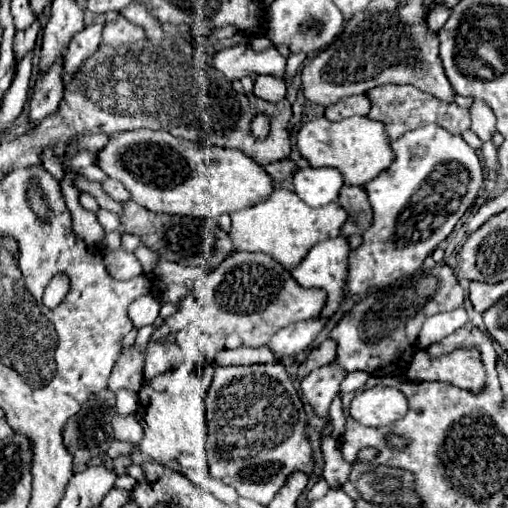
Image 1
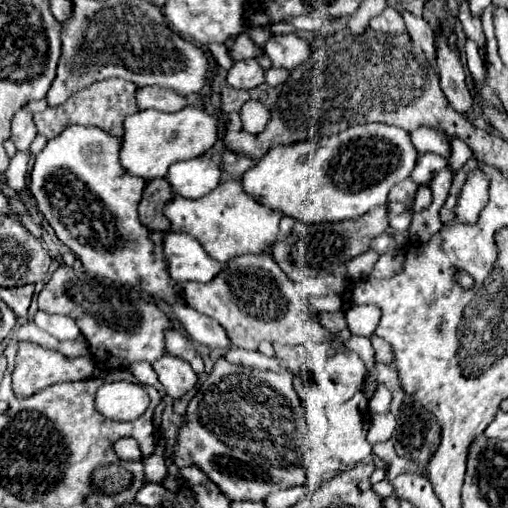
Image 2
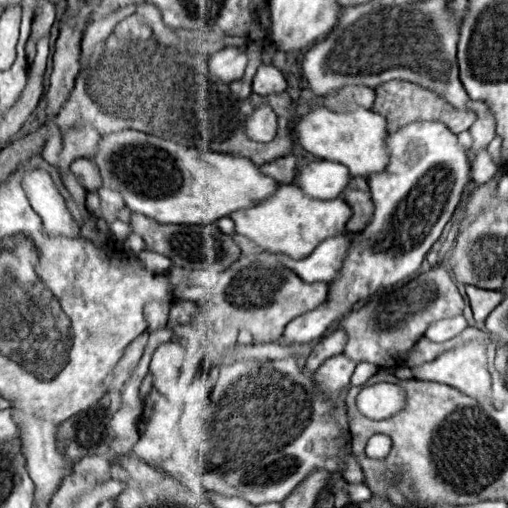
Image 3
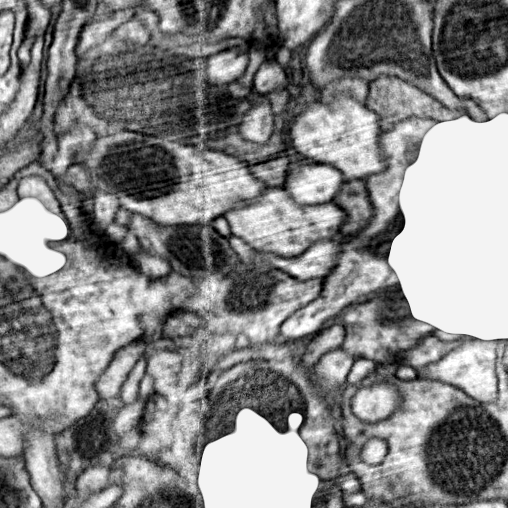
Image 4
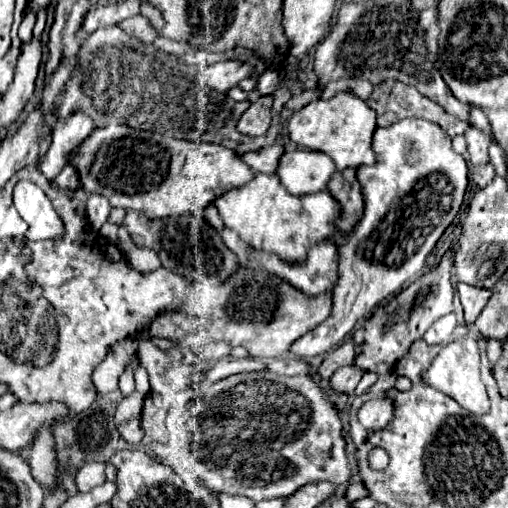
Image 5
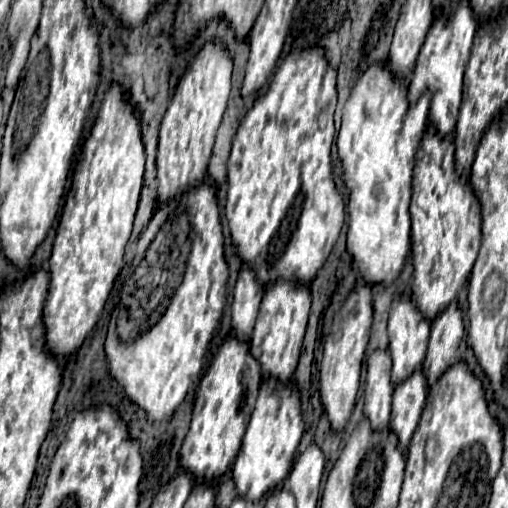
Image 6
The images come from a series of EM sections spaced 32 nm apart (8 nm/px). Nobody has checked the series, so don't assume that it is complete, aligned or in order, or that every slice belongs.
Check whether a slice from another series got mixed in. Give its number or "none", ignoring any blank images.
6

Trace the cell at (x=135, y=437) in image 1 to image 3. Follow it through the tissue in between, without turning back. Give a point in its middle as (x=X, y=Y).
(x=124, y=424)

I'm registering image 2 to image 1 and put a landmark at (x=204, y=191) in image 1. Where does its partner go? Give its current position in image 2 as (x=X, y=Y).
(x=311, y=192)

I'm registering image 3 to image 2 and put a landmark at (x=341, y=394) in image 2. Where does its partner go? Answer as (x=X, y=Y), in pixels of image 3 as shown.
(x=170, y=389)

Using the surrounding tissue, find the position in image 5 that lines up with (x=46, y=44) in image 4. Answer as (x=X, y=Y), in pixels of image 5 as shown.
(x=47, y=25)

